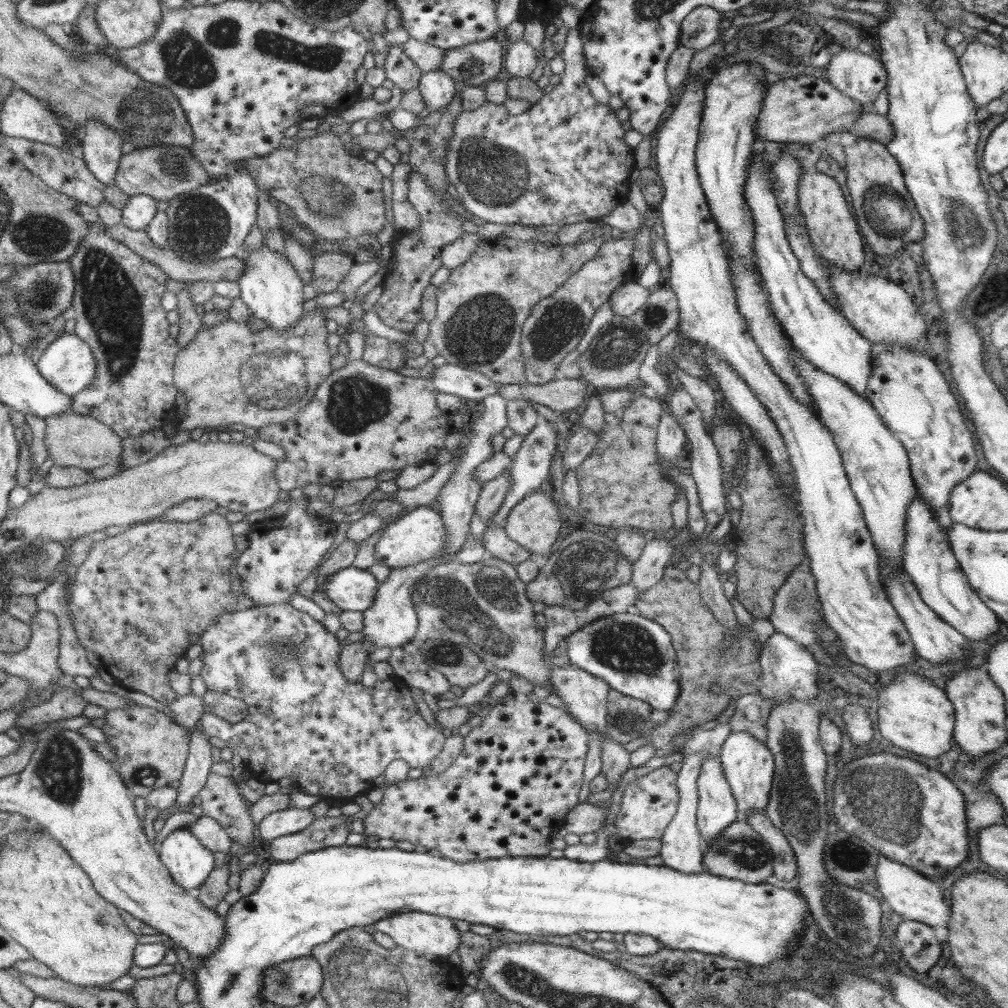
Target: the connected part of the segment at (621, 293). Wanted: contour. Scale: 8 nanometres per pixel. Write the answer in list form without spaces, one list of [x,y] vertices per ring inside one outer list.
[[[627,281],[611,292],[608,301],[616,315],[632,318],[646,304],[651,292],[652,289],[646,289],[636,281]]]

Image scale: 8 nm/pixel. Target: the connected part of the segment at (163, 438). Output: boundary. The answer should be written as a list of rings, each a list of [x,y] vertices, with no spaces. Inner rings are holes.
[[[153,428],[140,436],[122,439],[122,467],[136,467],[162,453],[170,446],[170,439],[161,428]]]

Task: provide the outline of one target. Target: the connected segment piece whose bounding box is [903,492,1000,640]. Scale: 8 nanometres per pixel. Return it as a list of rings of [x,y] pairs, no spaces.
[[[917,492],[910,503],[905,524],[903,570],[909,574],[922,600],[944,622],[951,624],[968,640],[988,640],[1000,628],[999,618],[986,607],[970,586],[952,552],[948,536],[937,523],[931,506]]]

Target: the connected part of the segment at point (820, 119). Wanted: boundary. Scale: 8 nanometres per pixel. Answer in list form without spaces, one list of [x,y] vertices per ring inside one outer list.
[[[798,75],[781,79],[774,85],[767,85],[765,97],[760,114],[755,123],[755,135],[757,143],[761,145],[764,140],[774,142],[800,142],[812,145],[818,139],[824,139],[826,136],[836,132],[847,132],[851,130],[852,125],[862,116],[864,111],[870,111],[863,108],[857,100],[846,96],[837,88],[834,88],[828,81],[814,75]]]

